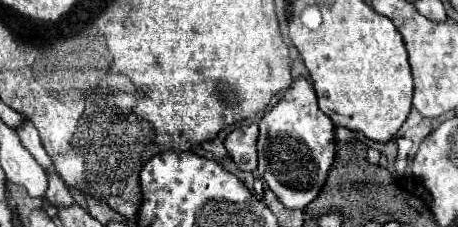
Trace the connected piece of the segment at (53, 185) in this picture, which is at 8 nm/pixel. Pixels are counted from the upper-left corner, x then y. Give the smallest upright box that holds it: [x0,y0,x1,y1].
[46,173,74,207]

